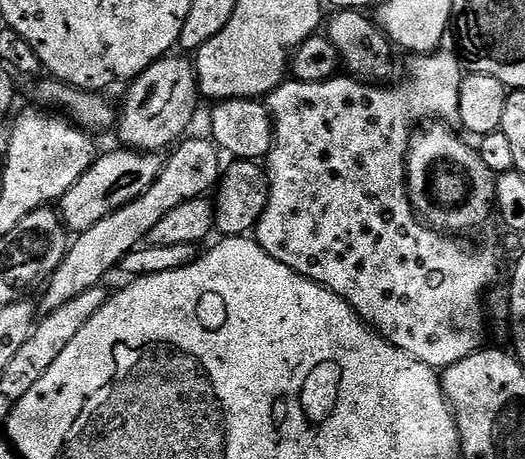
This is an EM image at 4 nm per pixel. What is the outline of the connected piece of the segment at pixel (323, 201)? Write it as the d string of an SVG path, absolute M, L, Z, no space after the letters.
M438 49L429 55L413 55L410 58L409 72L398 87L370 85L356 77L344 77L345 79L334 77L318 83L300 83L298 79L290 78L280 83L267 97L269 113L273 116L273 148L269 150L267 156L269 200L267 209L255 228L257 244L267 253L271 253L275 261L283 261L287 269L295 269L295 273L307 277L312 283L320 283L321 286L334 291L339 297L343 297L343 301L347 301L347 305L355 309L362 323L380 333L391 345L403 349L403 353L415 356L419 361L423 361L434 369L444 369L455 365L486 346L487 296L491 289L498 286L497 278L501 275L501 267L497 264L495 252L472 251L471 248L461 244L464 242L460 238L434 231L432 227L422 222L417 212L413 210L412 201L409 200L409 184L405 178L405 159L409 155L409 142L413 140L415 128L426 121L453 121L458 118L459 89L463 78L462 60L460 58L457 60L451 52L445 50Z

